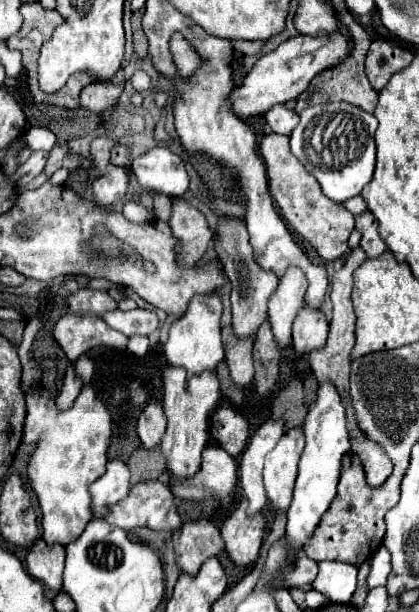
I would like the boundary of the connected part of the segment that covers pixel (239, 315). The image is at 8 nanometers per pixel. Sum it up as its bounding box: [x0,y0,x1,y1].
[216,219,278,339]

